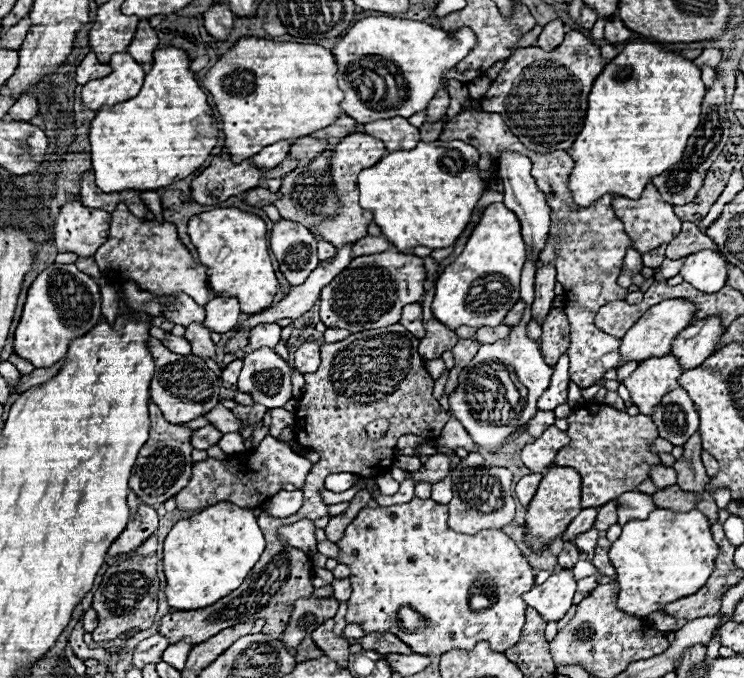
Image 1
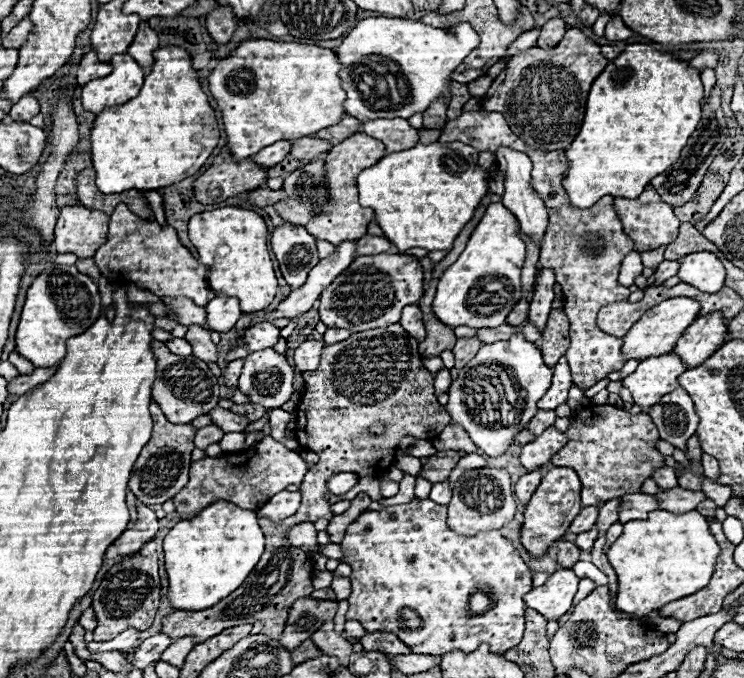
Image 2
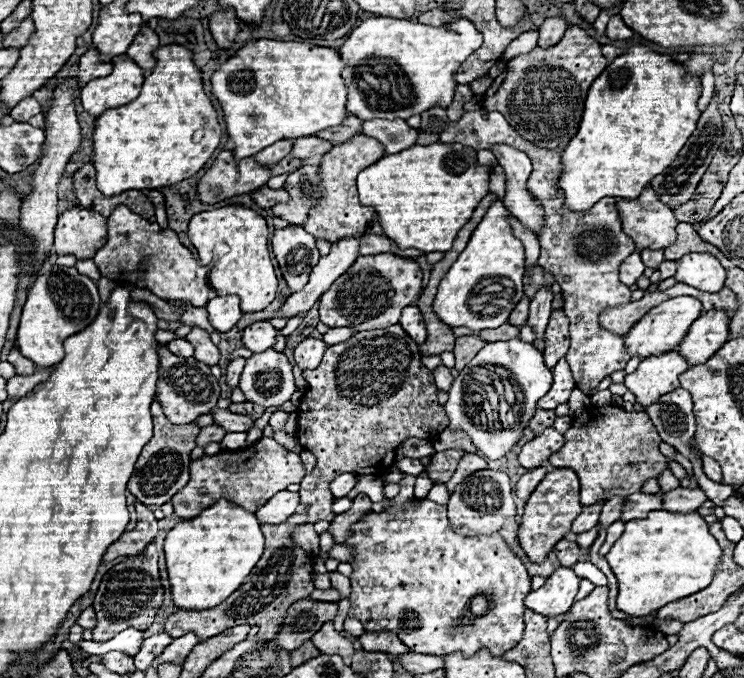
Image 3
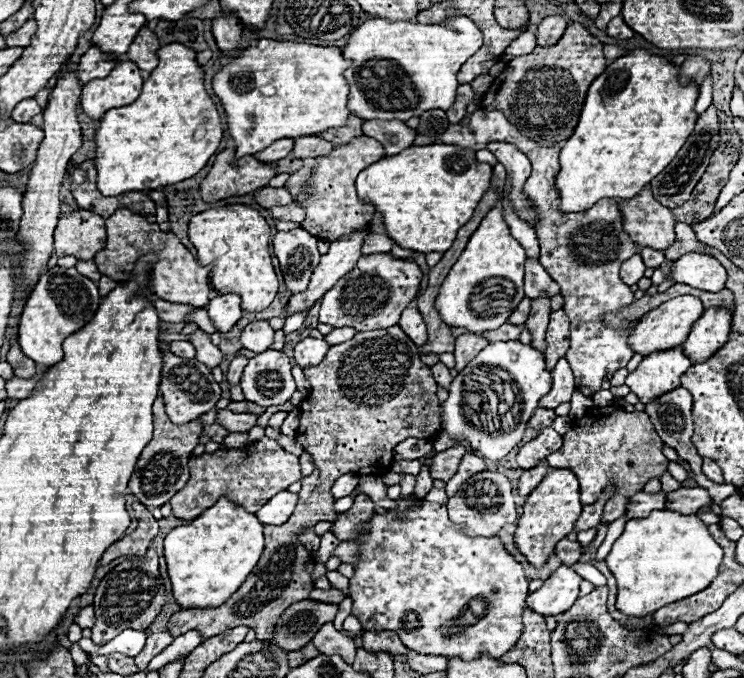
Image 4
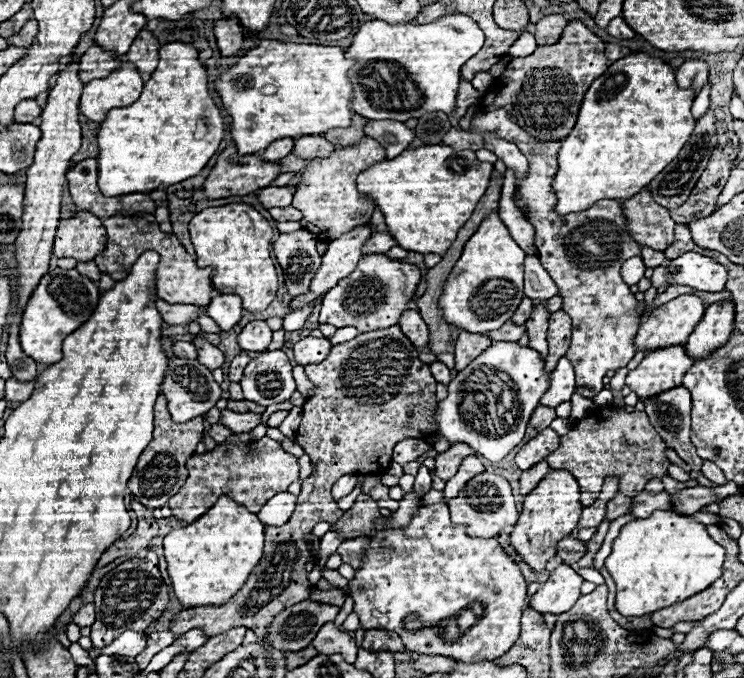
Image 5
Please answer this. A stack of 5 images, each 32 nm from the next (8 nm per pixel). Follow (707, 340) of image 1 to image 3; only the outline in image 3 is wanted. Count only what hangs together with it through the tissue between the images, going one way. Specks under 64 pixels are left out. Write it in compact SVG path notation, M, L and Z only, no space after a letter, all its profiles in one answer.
M708 310L702 314L702 318L698 318L698 322L694 322L694 326L690 326L690 332L676 350L686 354L686 360L692 366L702 364L706 358L710 358L710 354L714 354L714 350L718 350L718 346L722 346L722 342L726 342L728 332L728 314L724 310Z

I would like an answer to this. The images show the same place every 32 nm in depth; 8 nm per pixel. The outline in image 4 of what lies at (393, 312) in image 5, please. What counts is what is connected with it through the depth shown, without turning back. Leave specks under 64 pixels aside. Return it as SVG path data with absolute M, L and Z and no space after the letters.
M370 254L362 256L356 268L340 278L320 300L320 322L334 328L352 326L358 332L390 328L398 324L400 314L416 298L422 272L418 264L392 258L390 254Z

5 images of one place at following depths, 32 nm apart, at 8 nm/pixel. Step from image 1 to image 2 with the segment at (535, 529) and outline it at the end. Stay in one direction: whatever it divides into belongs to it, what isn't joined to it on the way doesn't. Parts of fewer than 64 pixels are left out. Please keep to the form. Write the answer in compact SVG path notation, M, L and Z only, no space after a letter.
M552 468L542 478L540 486L532 494L530 502L526 504L524 522L520 530L520 542L532 558L542 558L548 552L548 548L566 534L572 520L582 510L582 504L578 502L578 490L580 490L578 474L570 468Z

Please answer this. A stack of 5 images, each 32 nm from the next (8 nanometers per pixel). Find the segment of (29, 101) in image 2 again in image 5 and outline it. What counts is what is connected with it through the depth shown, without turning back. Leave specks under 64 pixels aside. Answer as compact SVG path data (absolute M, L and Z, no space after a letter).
M26 100L26 102L20 102L14 110L14 120L20 122L20 124L30 124L34 118L40 116L40 106L36 104L36 100Z

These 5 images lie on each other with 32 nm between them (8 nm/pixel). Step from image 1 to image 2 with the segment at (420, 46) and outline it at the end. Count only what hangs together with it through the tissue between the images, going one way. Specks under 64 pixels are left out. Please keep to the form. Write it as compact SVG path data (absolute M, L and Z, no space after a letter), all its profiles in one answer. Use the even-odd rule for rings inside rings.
M364 18L336 48L344 66L340 78L348 94L344 110L360 122L366 122L366 118L410 118L416 112L424 112L440 96L450 102L450 74L476 46L480 46L480 36L468 22L446 30L402 18ZM370 56L384 58L384 82L382 76L380 82L374 78L378 68L368 70L362 66Z

